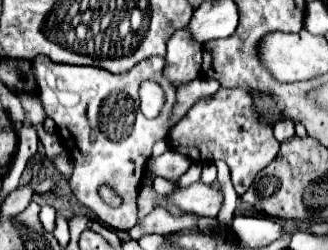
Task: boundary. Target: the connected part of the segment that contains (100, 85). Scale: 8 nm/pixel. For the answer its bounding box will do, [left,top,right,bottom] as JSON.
[33,56,175,230]

